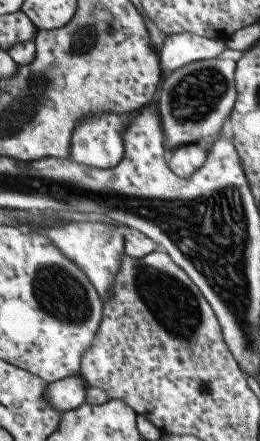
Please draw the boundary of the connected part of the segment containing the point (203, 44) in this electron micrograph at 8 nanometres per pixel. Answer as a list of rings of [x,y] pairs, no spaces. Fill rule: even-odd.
[[[192,33],[171,34],[159,50],[165,74],[184,65],[211,58],[233,59],[238,62],[244,52],[229,49],[224,40],[214,40]]]

